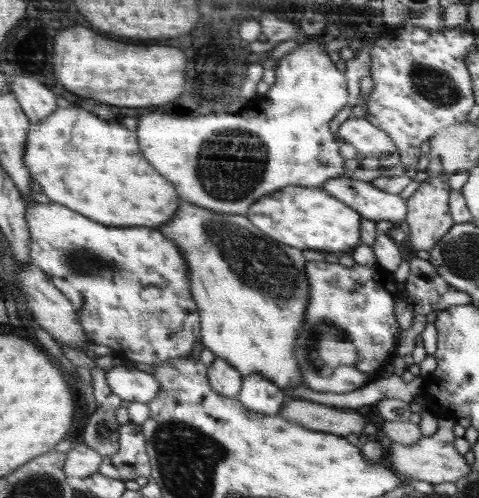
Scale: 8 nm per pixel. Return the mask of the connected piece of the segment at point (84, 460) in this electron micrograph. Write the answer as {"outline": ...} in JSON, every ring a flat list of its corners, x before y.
{"outline":[[79,440,69,451,66,474,71,477,86,479,99,472,103,461,104,457,97,450,93,450,89,444]]}

